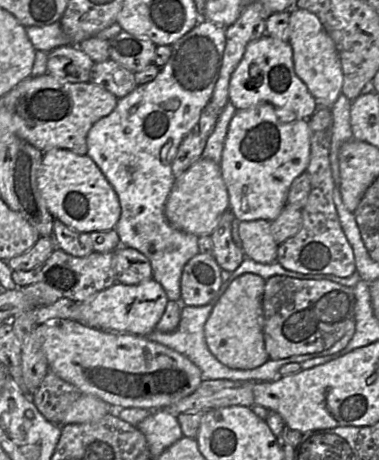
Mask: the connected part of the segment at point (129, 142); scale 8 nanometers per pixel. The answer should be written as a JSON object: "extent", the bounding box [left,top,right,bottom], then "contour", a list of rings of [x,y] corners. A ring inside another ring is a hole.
{"extent":[86,20,226,301],"contour":[[[200,20],[171,46],[172,54],[156,78],[138,85],[131,93],[118,99],[115,109],[98,120],[86,138],[87,156],[100,168],[119,198],[121,215],[114,230],[120,237],[120,246],[137,249],[149,259],[153,279],[164,288],[170,301],[180,301],[182,270],[192,257],[199,254],[198,237],[174,228],[165,217],[165,204],[176,179],[172,173],[172,164],[182,140],[197,130],[201,113],[211,100],[226,44],[224,30],[210,21]]]}

